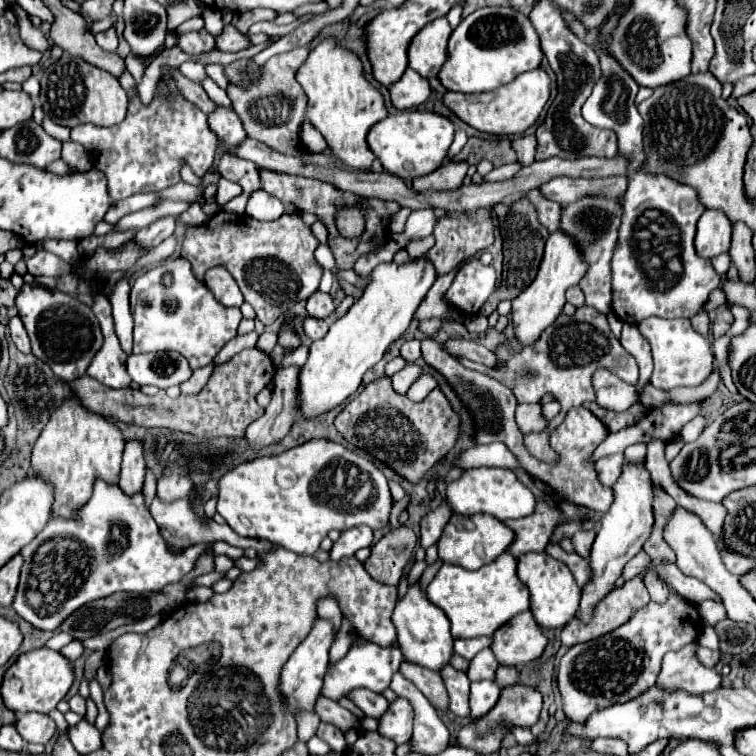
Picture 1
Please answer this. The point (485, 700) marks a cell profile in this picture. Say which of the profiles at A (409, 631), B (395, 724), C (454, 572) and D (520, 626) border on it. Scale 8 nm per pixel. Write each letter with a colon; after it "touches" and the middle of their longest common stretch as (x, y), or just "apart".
A: apart
B: apart
C: apart
D: apart

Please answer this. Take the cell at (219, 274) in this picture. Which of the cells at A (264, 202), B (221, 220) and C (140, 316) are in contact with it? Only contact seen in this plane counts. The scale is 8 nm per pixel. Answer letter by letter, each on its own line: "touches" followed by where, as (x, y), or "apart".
A: apart
B: touches (231, 277)
C: touches (217, 298)

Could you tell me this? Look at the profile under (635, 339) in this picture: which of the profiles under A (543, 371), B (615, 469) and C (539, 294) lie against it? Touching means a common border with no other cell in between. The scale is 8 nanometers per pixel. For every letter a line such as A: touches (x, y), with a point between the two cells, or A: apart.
A: touches (633, 357)
B: apart
C: apart

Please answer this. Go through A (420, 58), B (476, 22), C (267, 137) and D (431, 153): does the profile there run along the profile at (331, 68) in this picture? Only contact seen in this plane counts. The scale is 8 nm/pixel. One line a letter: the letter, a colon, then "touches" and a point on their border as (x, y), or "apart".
A: apart
B: apart
C: touches (301, 85)
D: touches (367, 134)

